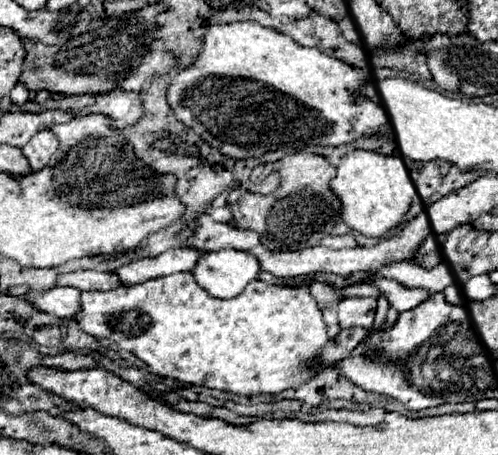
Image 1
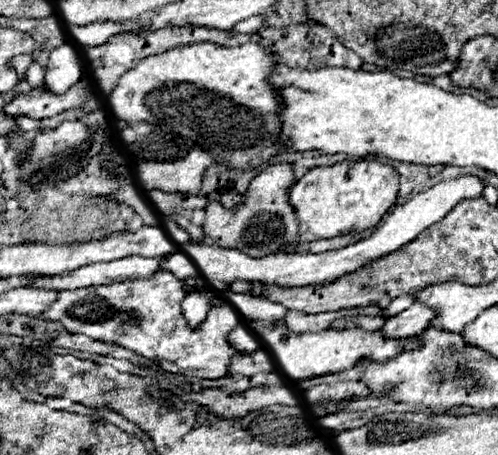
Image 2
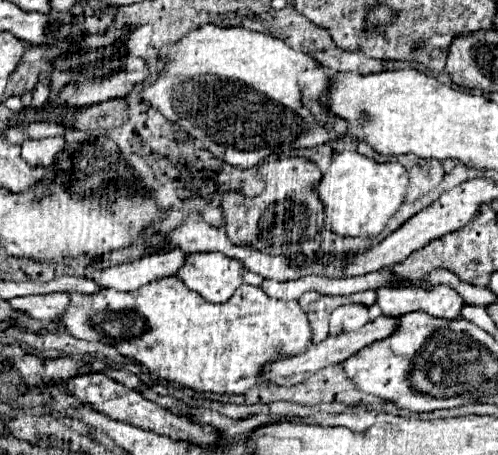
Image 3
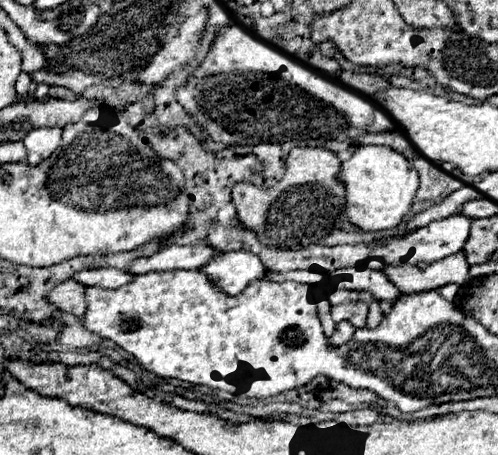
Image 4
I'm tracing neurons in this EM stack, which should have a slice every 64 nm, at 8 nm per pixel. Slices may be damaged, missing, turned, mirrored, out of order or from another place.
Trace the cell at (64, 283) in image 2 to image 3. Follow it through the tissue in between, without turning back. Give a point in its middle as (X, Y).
(125, 277)

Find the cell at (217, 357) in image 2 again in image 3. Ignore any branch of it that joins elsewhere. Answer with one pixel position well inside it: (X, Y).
(221, 348)

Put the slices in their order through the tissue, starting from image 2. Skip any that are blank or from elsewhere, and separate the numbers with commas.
2, 3, 1, 4

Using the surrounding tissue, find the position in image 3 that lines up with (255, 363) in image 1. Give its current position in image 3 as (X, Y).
(248, 366)

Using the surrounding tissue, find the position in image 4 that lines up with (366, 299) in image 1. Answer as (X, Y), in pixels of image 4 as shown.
(360, 298)

